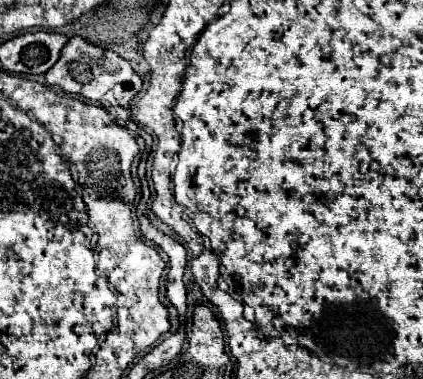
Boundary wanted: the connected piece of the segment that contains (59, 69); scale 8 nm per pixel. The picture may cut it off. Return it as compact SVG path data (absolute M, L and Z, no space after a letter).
M73 36L65 44L57 64L45 72L45 80L51 86L57 84L63 92L83 94L83 98L101 102L103 106L109 106L109 102L115 100L117 104L121 104L125 108L129 108L131 98L137 96L143 86L141 76L131 68L131 64L125 58L121 58L113 50L101 50L99 46L87 42L79 36Z

